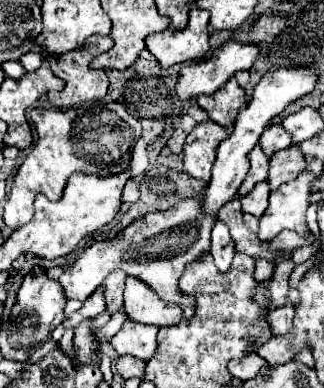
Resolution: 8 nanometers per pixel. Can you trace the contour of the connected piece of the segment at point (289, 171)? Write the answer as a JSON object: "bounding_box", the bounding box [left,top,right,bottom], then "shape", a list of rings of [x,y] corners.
{"bounding_box":[269,146,303,190],"shape":[[[297,146],[277,150],[269,160],[269,188],[277,190],[283,182],[293,180],[299,174],[299,170],[303,170],[303,154],[299,154]]]}

